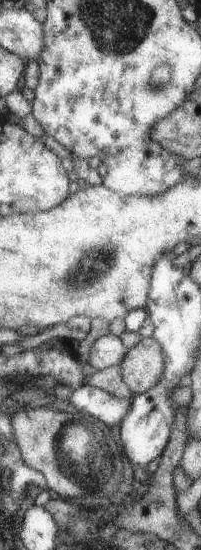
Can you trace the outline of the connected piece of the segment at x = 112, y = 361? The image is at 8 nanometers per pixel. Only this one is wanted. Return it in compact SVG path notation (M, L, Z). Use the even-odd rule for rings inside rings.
M108 334L96 339L90 345L87 361L94 369L101 370L121 363L127 351L120 337Z

